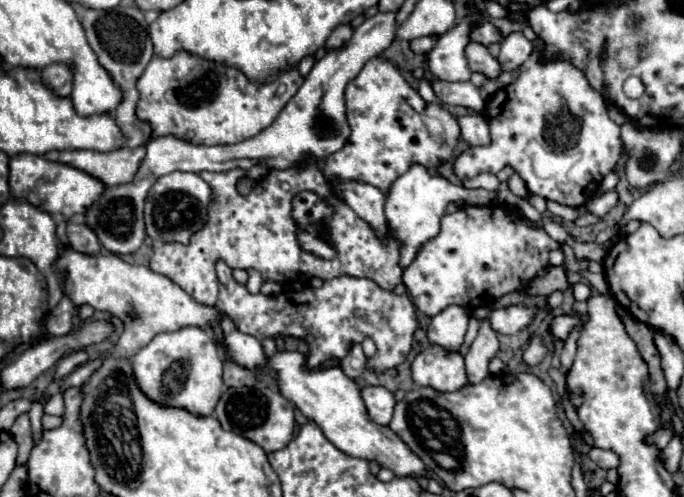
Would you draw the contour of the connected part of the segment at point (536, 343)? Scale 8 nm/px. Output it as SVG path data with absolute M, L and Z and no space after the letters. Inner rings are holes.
M534 338L530 342L530 346L528 346L528 350L524 352L524 362L530 364L530 366L534 366L534 360L544 360L544 356L546 356L544 342L540 338Z

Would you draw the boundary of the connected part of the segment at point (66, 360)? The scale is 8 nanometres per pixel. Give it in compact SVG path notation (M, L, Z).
M83 350L75 351L59 360L56 366L54 380L62 379L74 369L88 360L88 355Z

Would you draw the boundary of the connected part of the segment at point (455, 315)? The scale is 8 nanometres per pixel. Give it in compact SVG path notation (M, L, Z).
M450 306L436 314L428 326L428 340L442 346L448 352L458 352L464 344L464 334L468 328L468 310L462 306Z

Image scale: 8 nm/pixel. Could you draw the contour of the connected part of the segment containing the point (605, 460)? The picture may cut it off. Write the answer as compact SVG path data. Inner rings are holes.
M592 448L590 452L588 452L588 456L600 466L600 468L604 468L604 470L610 470L610 468L618 468L618 464L620 464L620 458L618 458L618 454L614 454L612 450L600 450L600 448Z

